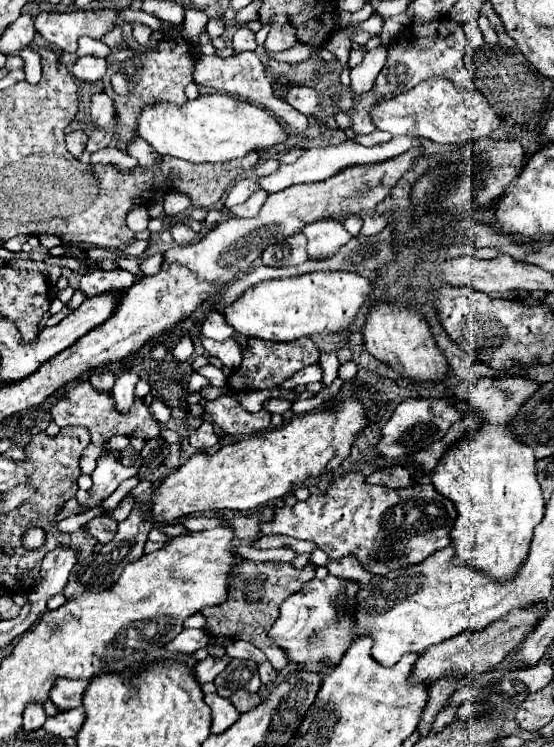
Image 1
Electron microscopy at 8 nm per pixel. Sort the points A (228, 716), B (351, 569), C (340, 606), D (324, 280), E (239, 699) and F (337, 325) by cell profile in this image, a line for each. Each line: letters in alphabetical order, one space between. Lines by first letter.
A
B
C
D F
E

